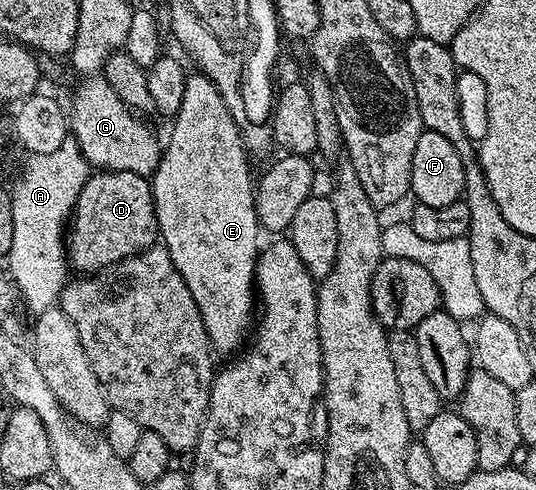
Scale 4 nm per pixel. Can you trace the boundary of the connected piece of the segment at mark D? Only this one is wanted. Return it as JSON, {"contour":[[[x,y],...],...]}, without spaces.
{"contour":[[[98,170],[87,176],[74,207],[74,215],[68,224],[68,264],[73,271],[75,268],[75,273],[93,274],[119,264],[124,258],[140,254],[146,248],[155,247],[159,236],[151,181],[131,172]]]}

